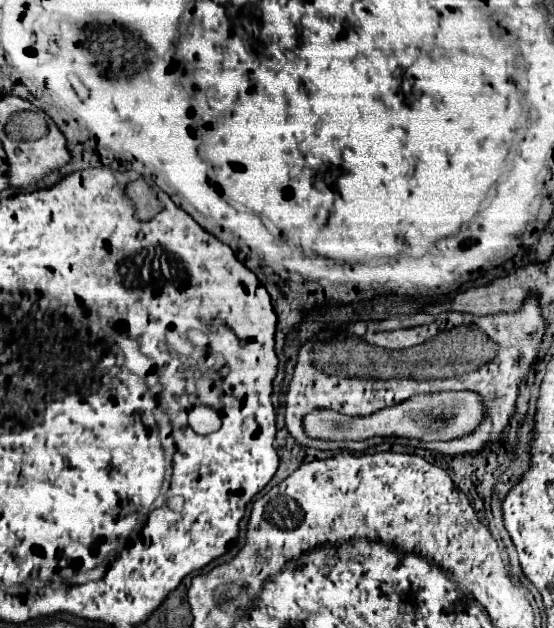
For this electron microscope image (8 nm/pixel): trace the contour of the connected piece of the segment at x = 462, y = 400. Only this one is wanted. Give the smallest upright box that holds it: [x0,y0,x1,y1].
[304,390,488,442]

